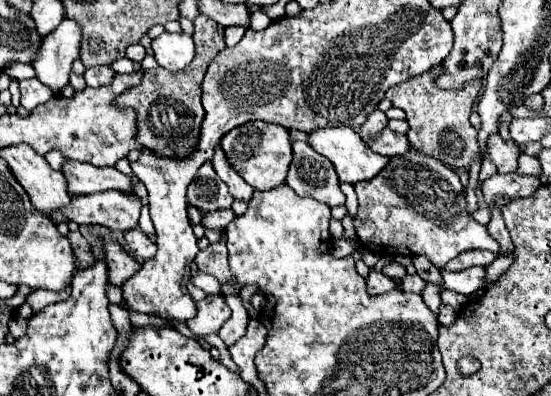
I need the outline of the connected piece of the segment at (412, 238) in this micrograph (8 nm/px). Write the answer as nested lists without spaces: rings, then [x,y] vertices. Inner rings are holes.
[[[413,149],[393,157],[377,177],[355,183],[359,211],[353,225],[361,245],[379,255],[427,255],[437,267],[469,249],[487,249],[497,255],[499,243],[489,235],[485,225],[467,215],[467,205],[457,203],[465,195],[453,193],[453,189],[461,189],[459,177],[441,161]]]

